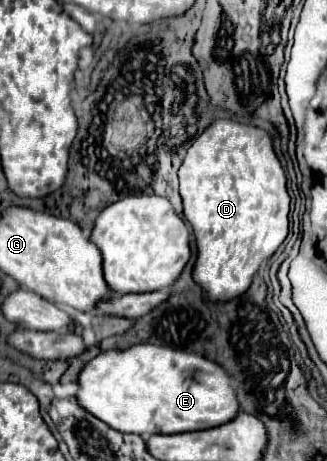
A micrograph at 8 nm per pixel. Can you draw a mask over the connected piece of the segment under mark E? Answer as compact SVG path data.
M138 344L96 356L80 372L80 406L118 432L140 436L208 430L238 414L238 400L226 370L194 352Z

